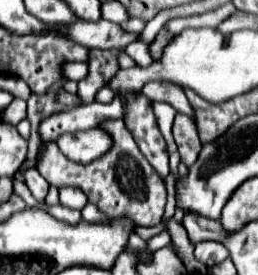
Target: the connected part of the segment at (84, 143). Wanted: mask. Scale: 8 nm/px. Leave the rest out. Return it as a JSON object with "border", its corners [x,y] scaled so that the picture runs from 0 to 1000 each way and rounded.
{"border":[[[360,462],[322,484],[260,484],[213,520],[229,549],[291,593],[345,593],[391,571],[415,542],[430,542],[430,498],[415,498],[415,484],[399,484],[399,469],[384,462]]]}

